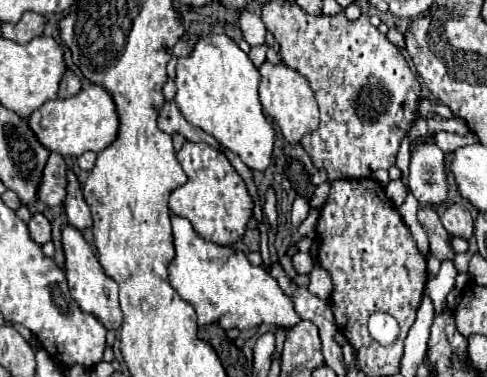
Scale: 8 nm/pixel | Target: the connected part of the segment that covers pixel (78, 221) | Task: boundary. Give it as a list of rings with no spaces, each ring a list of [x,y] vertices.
[[[68,170],[68,198],[64,202],[64,210],[66,210],[68,222],[72,226],[76,226],[78,230],[92,228],[94,220],[92,220],[92,214],[90,214],[90,208],[88,208],[88,204],[82,198],[80,184],[78,184],[78,180],[76,180],[72,170]]]

